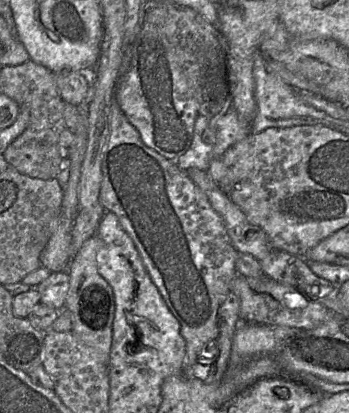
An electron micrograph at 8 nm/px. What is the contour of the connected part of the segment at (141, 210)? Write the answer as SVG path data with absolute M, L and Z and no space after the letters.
M115 93L111 98L109 124L110 132L102 161L100 203L105 211L117 216L121 227L132 239L152 282L180 324L180 334L186 343L182 374L205 384L216 382L230 364L233 337L240 324L240 302L232 289L237 275L238 251L205 193L190 179L187 171L143 143L138 131L118 105Z

